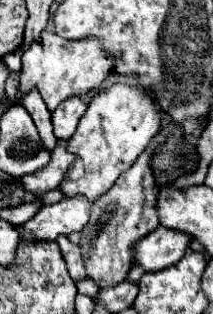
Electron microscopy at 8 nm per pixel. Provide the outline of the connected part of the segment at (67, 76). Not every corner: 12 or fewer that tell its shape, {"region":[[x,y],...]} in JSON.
{"region":[[43,32],[23,52],[17,104],[49,112],[97,88],[113,58],[101,40]]}

